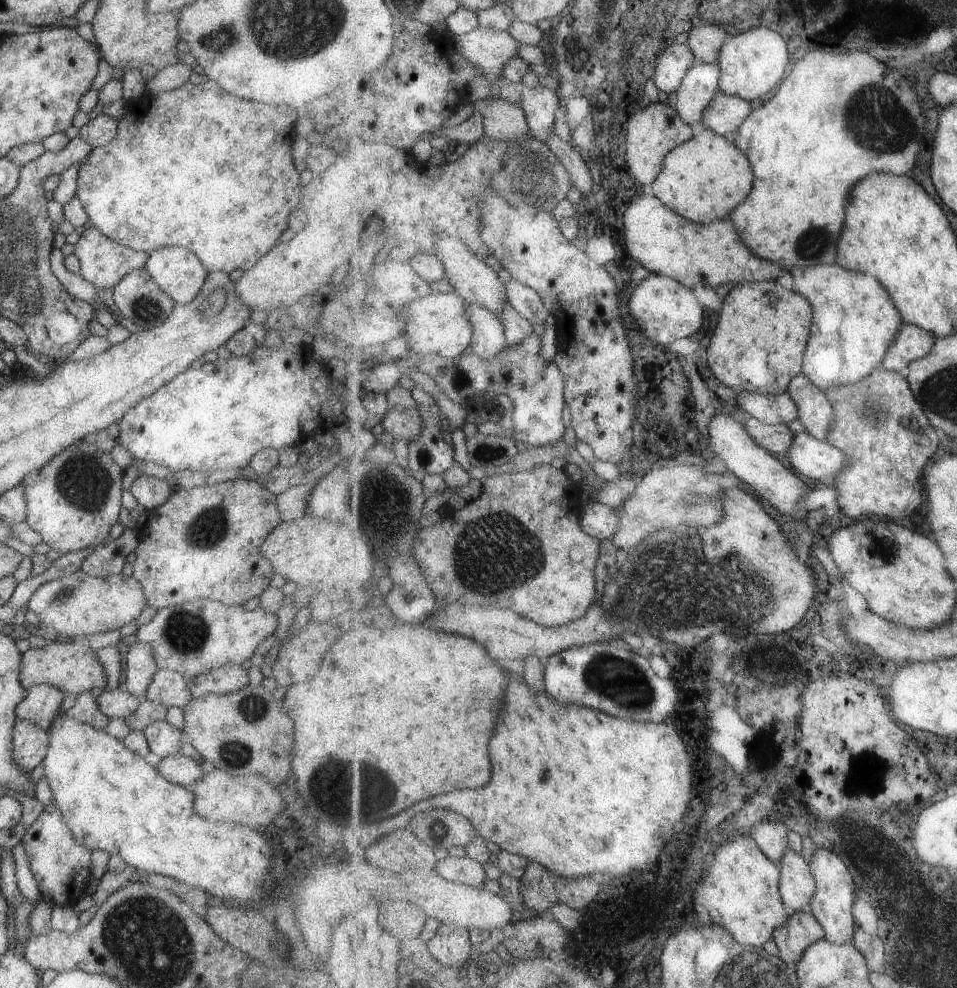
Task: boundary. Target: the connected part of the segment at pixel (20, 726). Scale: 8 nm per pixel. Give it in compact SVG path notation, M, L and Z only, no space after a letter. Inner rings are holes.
M17 720L13 728L12 760L20 770L30 772L46 758L48 733L30 721Z

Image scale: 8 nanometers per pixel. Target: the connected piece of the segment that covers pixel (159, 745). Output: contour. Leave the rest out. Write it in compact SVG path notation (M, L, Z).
M168 721L152 722L143 730L151 752L161 758L168 755L178 755L181 752L182 731Z

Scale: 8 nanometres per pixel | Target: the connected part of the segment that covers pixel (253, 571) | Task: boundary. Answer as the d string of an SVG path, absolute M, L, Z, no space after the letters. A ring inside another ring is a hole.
M236 479L215 484L205 484L199 487L188 488L188 490L175 490L172 491L170 498L156 507L156 510L149 510L147 512L145 525L137 530L139 536L139 544L134 550L136 553L136 560L133 563L132 577L136 578L142 585L147 604L153 606L158 611L161 608L172 606L172 604L182 604L182 602L192 602L199 598L204 600L215 600L220 604L226 606L243 606L243 604L251 598L259 597L266 588L269 587L271 576L275 574L272 570L272 564L264 562L262 558L262 550L260 546L264 544L264 540L273 528L276 528L282 520L280 520L280 513L276 510L276 495L266 490L262 485L256 481L249 479Z

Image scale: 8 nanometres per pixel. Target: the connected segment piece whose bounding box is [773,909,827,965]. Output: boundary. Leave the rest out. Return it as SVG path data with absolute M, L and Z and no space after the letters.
M811 909L792 911L788 926L775 931L773 940L786 962L799 964L808 948L827 938L827 930Z

